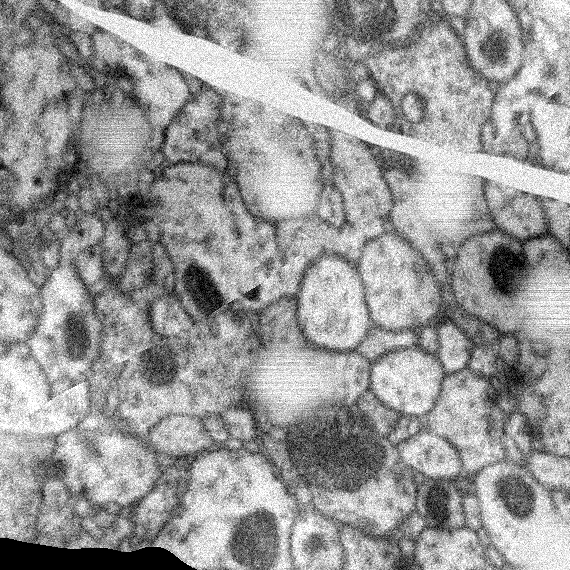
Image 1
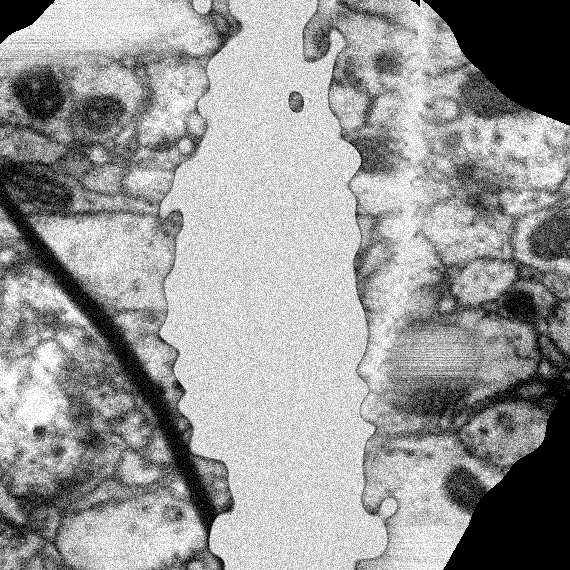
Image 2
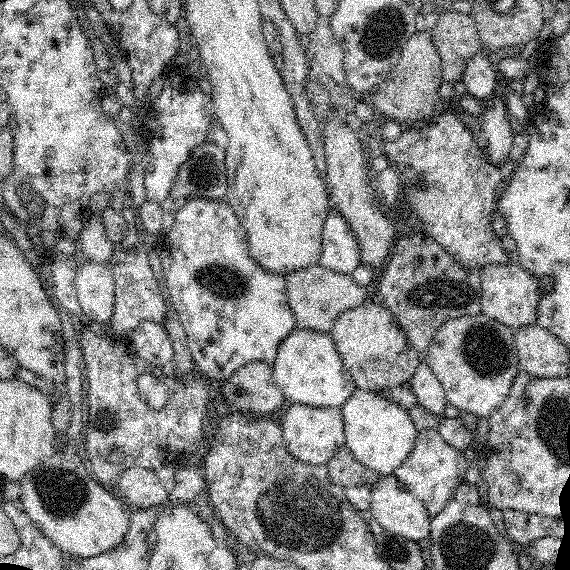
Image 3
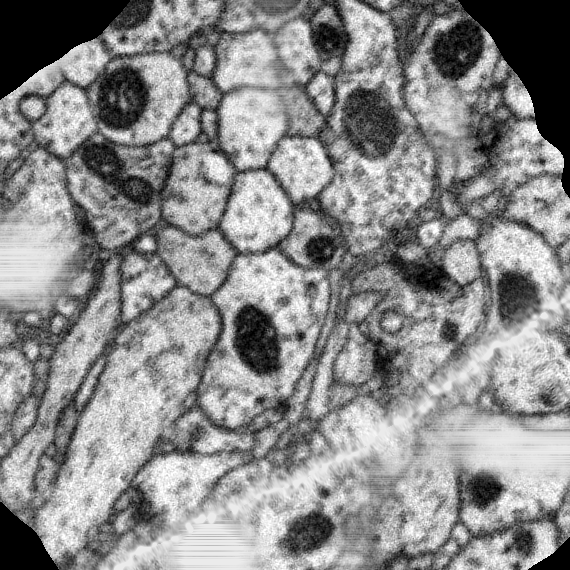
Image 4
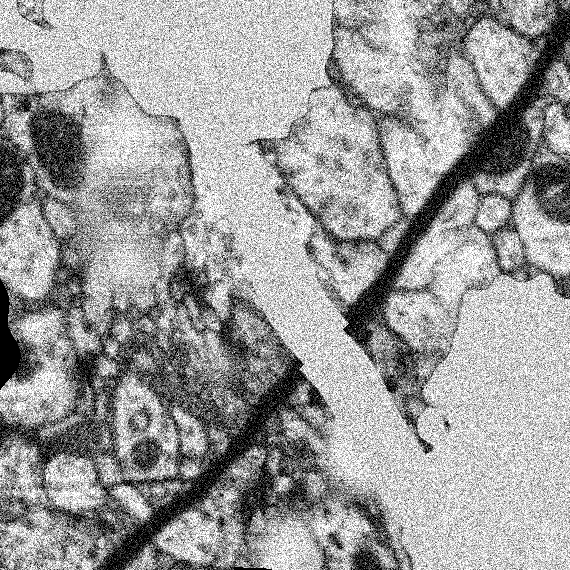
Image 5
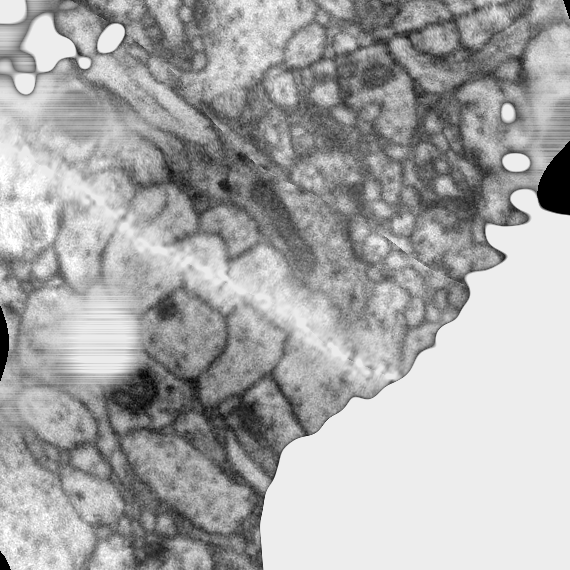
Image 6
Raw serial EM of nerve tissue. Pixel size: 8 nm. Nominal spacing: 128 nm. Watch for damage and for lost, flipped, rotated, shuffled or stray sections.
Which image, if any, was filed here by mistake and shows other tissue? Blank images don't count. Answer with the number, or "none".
none

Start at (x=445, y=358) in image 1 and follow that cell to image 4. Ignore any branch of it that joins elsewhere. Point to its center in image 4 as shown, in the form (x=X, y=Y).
(x=186, y=128)

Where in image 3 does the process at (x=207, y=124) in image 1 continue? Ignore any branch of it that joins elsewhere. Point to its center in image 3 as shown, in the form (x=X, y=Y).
(x=205, y=177)

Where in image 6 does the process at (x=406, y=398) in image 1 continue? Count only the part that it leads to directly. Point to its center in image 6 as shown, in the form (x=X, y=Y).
(x=139, y=268)

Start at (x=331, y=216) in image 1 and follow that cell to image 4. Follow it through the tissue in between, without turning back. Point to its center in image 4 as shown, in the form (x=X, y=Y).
(x=145, y=280)

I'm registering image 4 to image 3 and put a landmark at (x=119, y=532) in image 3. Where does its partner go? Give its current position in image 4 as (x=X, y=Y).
(x=508, y=237)

